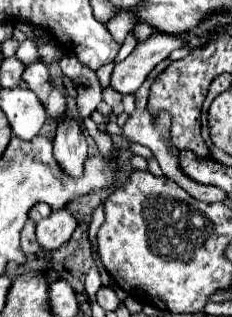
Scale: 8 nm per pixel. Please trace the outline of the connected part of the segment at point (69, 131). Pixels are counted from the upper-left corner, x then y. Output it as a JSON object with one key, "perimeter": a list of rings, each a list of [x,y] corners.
{"perimeter":[[[62,116],[58,120],[54,136],[54,158],[68,174],[80,176],[86,156],[88,156],[88,144],[80,122],[74,120],[72,116]]]}

